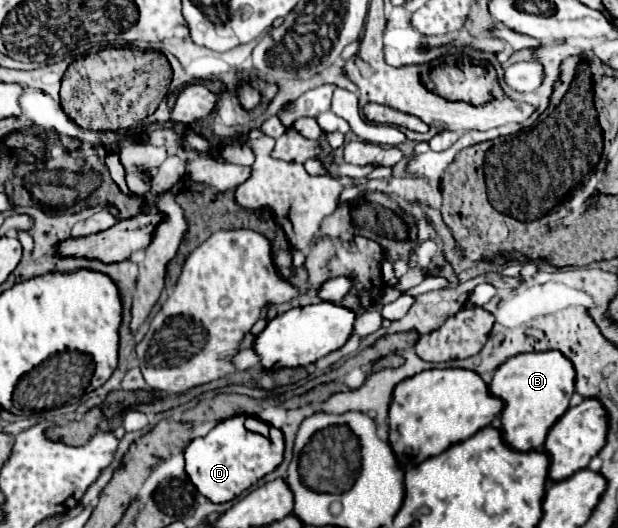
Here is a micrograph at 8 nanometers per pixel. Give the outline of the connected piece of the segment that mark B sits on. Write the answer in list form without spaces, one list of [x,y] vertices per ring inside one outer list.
[[[558,350],[518,354],[506,360],[492,378],[490,390],[494,396],[506,402],[502,410],[502,432],[504,440],[520,452],[538,450],[544,446],[548,430],[554,422],[568,410],[570,398],[574,394],[574,366]]]

